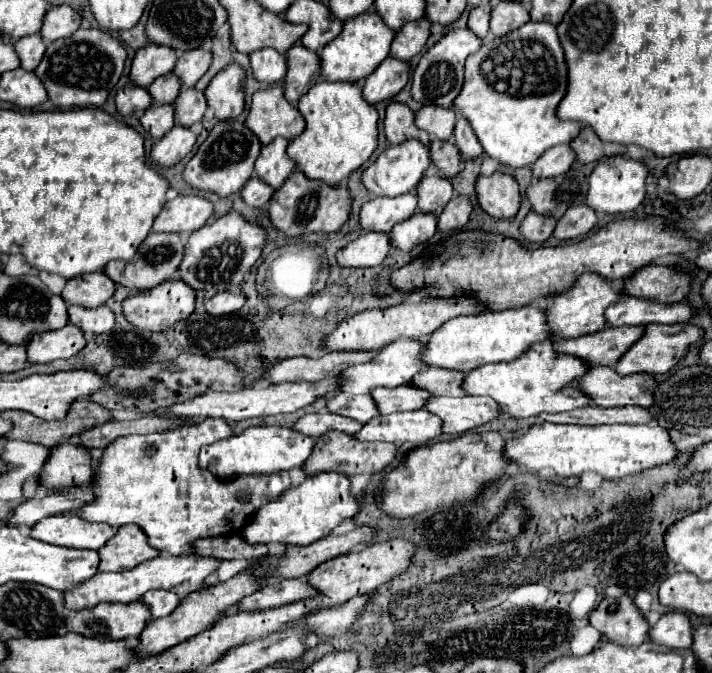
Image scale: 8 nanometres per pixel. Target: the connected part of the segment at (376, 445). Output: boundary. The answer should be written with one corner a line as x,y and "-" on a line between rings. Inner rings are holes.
328,432
320,438
316,438
316,448
312,450
312,456
304,462
302,470
306,476
314,476
320,472
338,472
344,476
354,474
376,474
382,472
396,456
396,444
390,442
360,442
344,432

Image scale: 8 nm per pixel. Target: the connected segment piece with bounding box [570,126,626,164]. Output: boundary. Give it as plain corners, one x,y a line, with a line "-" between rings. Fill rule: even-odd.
590,126
582,128
578,138
572,140
570,146
578,156
578,162
584,162
584,164
586,162
596,162
596,160
608,158
608,156
618,156
618,154
626,152
624,144
606,144
606,142
602,142

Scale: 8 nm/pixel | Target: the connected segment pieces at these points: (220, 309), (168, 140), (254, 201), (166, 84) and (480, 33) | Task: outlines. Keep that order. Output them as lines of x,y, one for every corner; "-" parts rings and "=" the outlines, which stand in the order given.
220,292
214,298
206,302
206,310
212,316
224,316
238,312
246,302
246,296
242,292
=
176,124
160,142
152,148
152,160
160,166
174,166
186,158
196,144
196,134
180,124
=
252,176
248,180
248,184
242,188
244,202
250,204
250,206
258,206
258,208
266,206
268,200
272,198
272,194
274,194
274,190
268,188
268,184
264,184
258,176
=
168,72
160,78
156,78
150,86
148,86
148,92
152,94
152,98
160,104
172,104
176,98
178,98
178,92
180,92
180,80
174,72
=
484,4
484,6
476,6
470,16
468,16
468,28
472,28
472,32
478,36
478,38
486,38
488,34
488,22
490,22
490,4

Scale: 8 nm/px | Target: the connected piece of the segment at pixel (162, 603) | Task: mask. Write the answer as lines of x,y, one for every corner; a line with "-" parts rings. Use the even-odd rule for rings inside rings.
150,590
142,596
142,602
150,608
152,618
162,618
176,610
176,606
180,604
180,598
178,594
168,590

